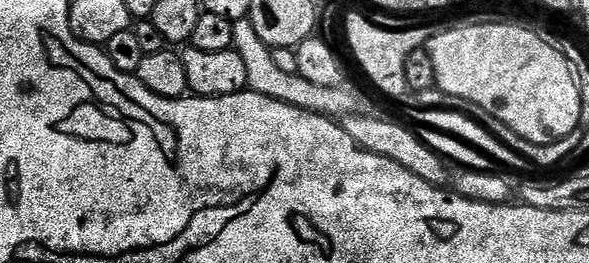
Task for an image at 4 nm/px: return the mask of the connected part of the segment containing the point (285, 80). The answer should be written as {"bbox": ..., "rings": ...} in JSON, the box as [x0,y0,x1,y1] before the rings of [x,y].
{"bbox":[232,17,373,120],"rings":[[[248,17],[232,23],[232,27],[234,28],[232,49],[238,52],[238,56],[242,56],[242,61],[246,64],[247,89],[270,100],[278,100],[282,104],[290,104],[294,108],[302,108],[311,114],[320,114],[333,120],[373,113],[371,100],[362,91],[348,86],[349,84],[338,86],[310,84],[310,80],[303,78],[301,74],[291,74],[278,68],[278,64],[274,64],[273,47],[266,45],[258,36],[258,32],[254,32],[254,24]]]}

